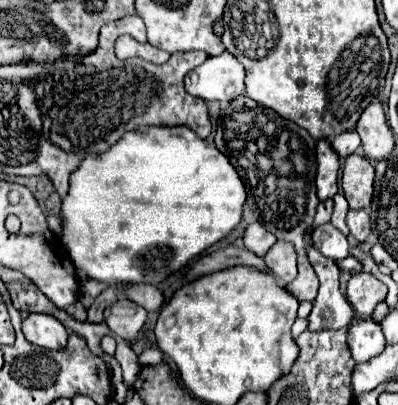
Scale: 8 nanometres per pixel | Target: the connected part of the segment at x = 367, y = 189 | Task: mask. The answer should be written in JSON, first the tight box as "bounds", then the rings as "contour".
{"bounds":[341,154,373,210],"contour":[[[351,154],[345,160],[341,172],[341,186],[351,210],[361,210],[371,204],[373,198],[373,166],[361,154]]]}

